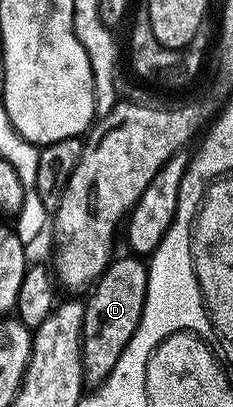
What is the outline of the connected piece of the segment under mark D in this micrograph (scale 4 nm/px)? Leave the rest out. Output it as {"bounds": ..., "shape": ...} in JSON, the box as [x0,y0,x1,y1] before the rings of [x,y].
{"bounds":[80,254,148,386],"shape":[[[135,254],[117,255],[107,270],[100,275],[84,305],[84,321],[80,335],[80,361],[84,367],[84,382],[88,386],[99,386],[114,370],[122,350],[130,342],[146,302],[148,289],[148,266]]]}

